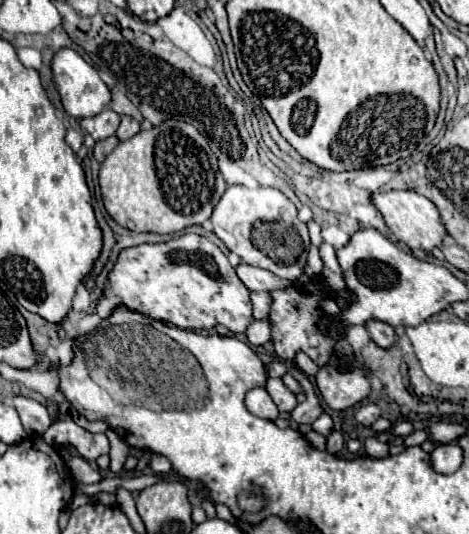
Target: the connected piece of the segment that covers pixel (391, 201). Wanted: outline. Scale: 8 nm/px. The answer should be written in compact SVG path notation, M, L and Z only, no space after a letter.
M389 190L383 194L373 194L371 200L373 200L375 208L381 212L381 216L385 218L387 228L397 236L399 242L407 244L411 250L421 248L429 254L433 248L441 246L441 240L447 232L445 232L445 226L441 222L441 216L439 216L435 204L431 200L427 200L425 196L421 196L413 190Z

